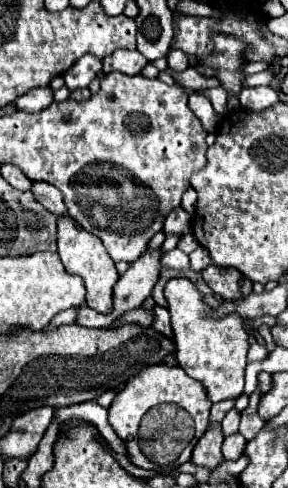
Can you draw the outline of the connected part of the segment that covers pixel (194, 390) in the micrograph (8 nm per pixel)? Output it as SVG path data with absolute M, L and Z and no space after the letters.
M164 363L148 365L136 377L132 377L112 401L108 409L108 423L112 425L116 435L124 441L128 459L136 467L146 469L146 471L154 471L154 461L146 461L146 457L142 457L142 449L138 449L138 425L142 425L142 417L146 417L146 413L150 413L154 405L170 405L170 409L178 409L178 405L182 405L182 409L186 409L186 413L182 413L182 433L178 433L178 417L170 417L170 433L166 433L166 437L170 437L170 445L174 445L176 461L178 461L178 449L182 449L182 441L190 437L190 417L194 417L194 441L190 441L190 445L196 445L208 427L210 407L212 407L212 403L206 397L204 387L198 385L198 381L194 381L192 377L188 377L178 365L174 367L164 365Z

